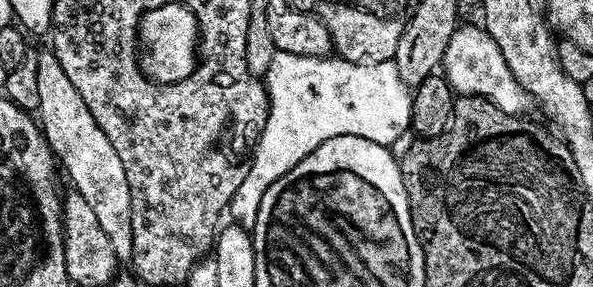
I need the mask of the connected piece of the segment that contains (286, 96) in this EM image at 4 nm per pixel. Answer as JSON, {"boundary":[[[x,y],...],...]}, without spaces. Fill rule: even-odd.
{"boundary":[[[276,52],[265,75],[267,88],[267,119],[265,128],[259,134],[259,143],[251,156],[251,167],[245,172],[245,180],[241,180],[241,188],[233,196],[229,207],[234,221],[244,228],[254,228],[257,224],[257,208],[261,208],[261,196],[285,172],[289,172],[309,152],[313,152],[325,140],[333,140],[333,136],[361,136],[365,140],[373,140],[373,144],[394,147],[394,142],[411,130],[411,96],[412,87],[401,80],[394,60],[361,64],[347,62],[338,56],[310,58],[289,52]]]}

